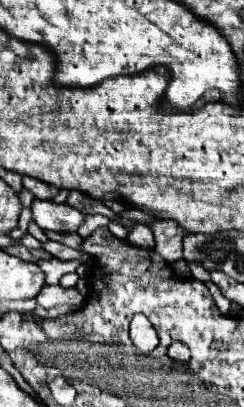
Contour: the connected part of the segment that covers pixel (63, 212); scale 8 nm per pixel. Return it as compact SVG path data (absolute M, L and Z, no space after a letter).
M34 201L32 217L40 229L58 231L58 233L76 233L84 223L84 215L70 205L56 205L52 201Z

